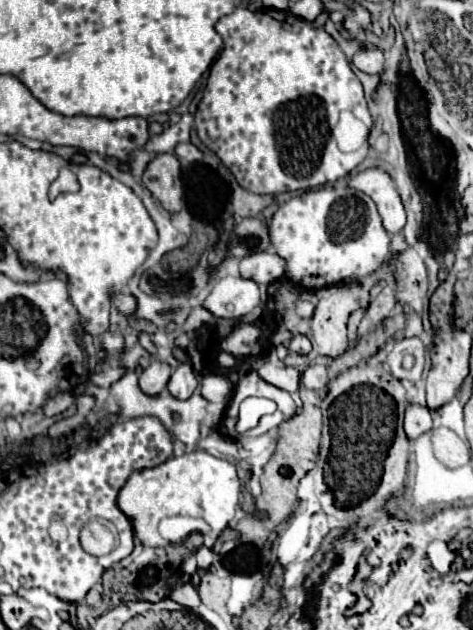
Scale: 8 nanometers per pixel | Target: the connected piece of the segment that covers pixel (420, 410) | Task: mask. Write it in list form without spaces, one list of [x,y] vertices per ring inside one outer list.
[[[408,403],[408,407],[406,407],[406,421],[404,421],[406,435],[410,439],[416,439],[424,431],[428,431],[430,425],[432,425],[432,411],[426,405]]]

